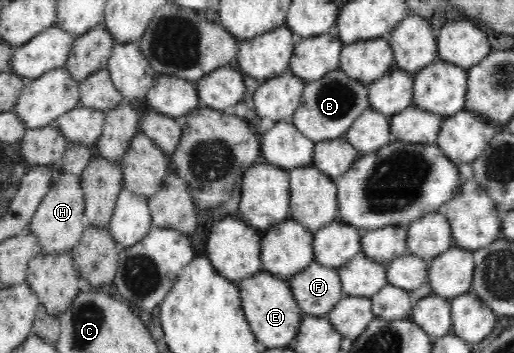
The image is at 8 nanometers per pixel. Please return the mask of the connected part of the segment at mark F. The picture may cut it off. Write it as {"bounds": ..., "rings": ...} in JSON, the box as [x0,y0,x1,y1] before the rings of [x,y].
{"bounds":[289,262,343,317],"rings":[[[313,262],[289,277],[291,293],[304,315],[326,317],[343,297],[342,282],[336,268]]]}

